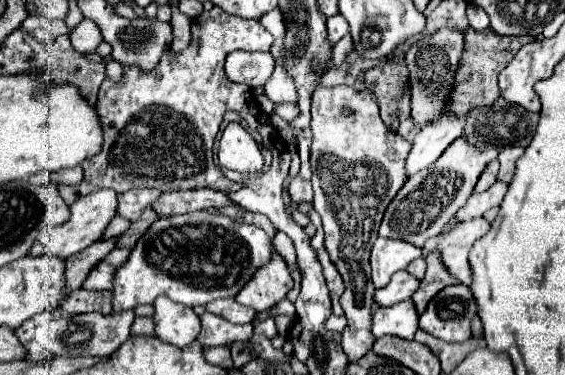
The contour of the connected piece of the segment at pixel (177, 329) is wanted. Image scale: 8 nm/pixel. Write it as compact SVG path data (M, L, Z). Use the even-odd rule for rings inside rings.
M158 297L154 301L154 331L156 331L156 337L162 339L162 341L170 341L172 345L176 347L184 347L184 345L190 345L198 333L200 333L200 317L186 305L178 305L174 301L170 301L168 297Z

